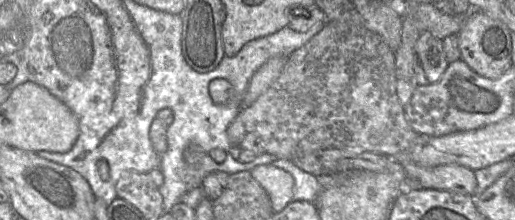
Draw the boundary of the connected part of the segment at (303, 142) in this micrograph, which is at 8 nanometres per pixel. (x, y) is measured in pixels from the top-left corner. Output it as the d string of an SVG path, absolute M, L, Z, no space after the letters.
M327 21L323 29L314 36L308 43L293 52L286 58L285 66L280 76L270 85L270 87L251 105L242 107L239 114L227 128L227 135L230 142L239 146L243 138L249 133L256 133L263 141L266 153L275 156L277 159L299 158L305 154L326 149L338 149L341 151L351 151L353 153L374 152L386 155L399 163L405 173L406 179L414 181L420 188L451 191L466 194L474 197L477 187L475 172L465 166L458 164L439 165L434 167L421 166L415 163L411 157L411 149L417 140L418 135L408 123L404 107L401 105L396 92L396 73L395 73L395 52L385 43L380 35L364 27L347 24L340 21Z

